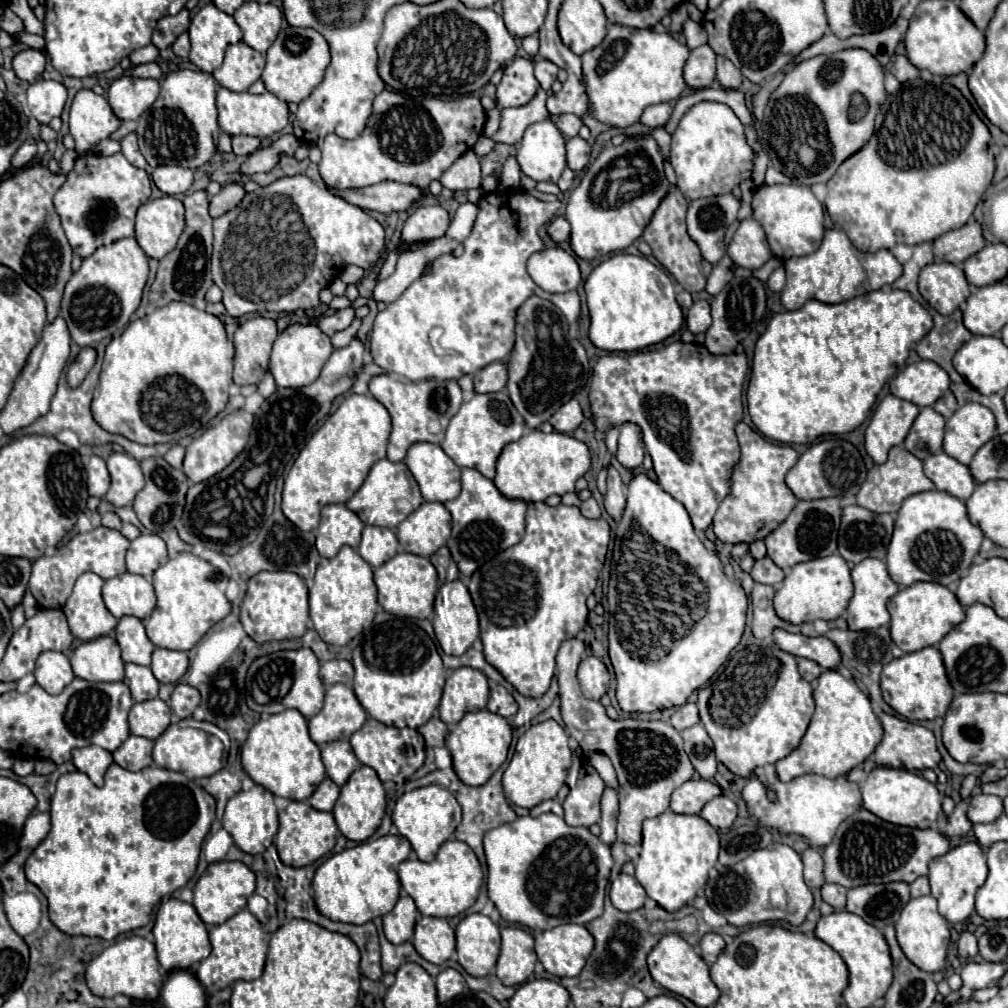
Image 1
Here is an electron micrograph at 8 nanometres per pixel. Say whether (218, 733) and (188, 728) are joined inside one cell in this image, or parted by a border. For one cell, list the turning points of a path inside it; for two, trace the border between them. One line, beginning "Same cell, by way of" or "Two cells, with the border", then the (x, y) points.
Same cell, by way of (217, 732), (195, 724)

